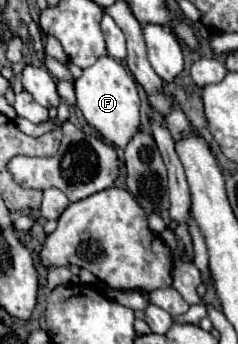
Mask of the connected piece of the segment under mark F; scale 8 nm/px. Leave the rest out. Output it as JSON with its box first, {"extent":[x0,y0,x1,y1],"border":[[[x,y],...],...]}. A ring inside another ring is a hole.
{"extent":[74,57,140,147],"border":[[[98,57],[94,65],[86,67],[82,75],[74,81],[76,87],[76,107],[82,111],[84,119],[98,129],[98,133],[114,147],[126,147],[130,137],[138,133],[140,125],[140,97],[136,81],[130,73],[112,57]]]}

